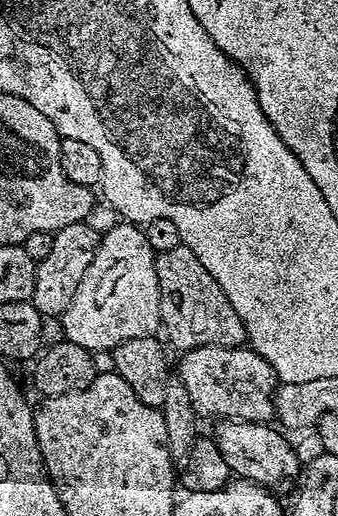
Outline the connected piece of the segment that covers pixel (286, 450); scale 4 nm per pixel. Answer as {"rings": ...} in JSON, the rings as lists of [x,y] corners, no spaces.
{"rings":[[[222,419],[217,425],[219,427],[212,432],[214,444],[220,449],[224,461],[228,461],[228,469],[237,478],[247,479],[249,483],[259,483],[267,489],[277,488],[277,483],[282,483],[285,479],[297,480],[300,459],[298,463],[298,455],[294,452],[293,445],[285,439],[287,436],[277,426],[269,422],[240,419]]]}

